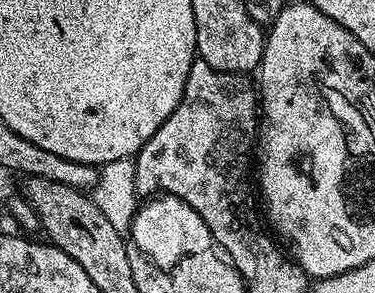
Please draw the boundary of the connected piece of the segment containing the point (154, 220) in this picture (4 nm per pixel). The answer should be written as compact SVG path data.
M155 194L148 200L151 200L148 204L140 203L136 207L129 233L130 243L139 247L136 248L138 255L150 260L158 268L170 270L177 266L177 262L181 262L181 258L212 251L209 226L205 226L205 218L201 218L201 214L197 214L189 202L166 194Z

